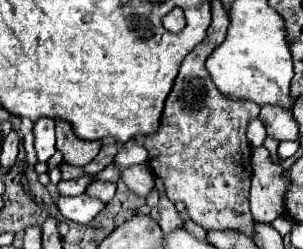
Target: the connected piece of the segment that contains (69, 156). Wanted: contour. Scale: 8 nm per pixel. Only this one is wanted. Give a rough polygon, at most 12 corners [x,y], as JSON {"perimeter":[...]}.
{"perimeter":[[55,121],[63,161],[83,167],[101,141],[81,141],[65,121]]}

